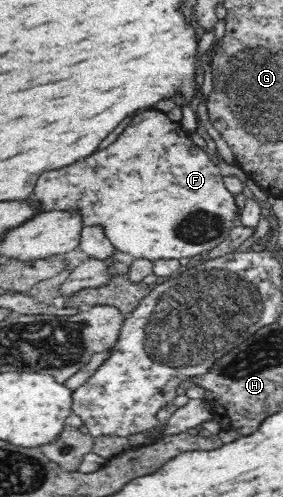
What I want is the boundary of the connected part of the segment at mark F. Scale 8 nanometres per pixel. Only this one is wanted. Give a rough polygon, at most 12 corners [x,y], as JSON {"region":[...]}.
{"region":[[165,112],[43,173],[135,259],[211,251],[240,223],[212,154]]}

